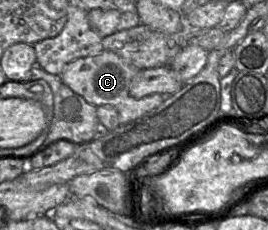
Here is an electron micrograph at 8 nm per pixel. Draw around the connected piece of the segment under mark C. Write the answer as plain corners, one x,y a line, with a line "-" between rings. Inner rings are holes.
104,50
98,55
78,58
68,63
60,77
68,87
93,106
114,107
119,114
119,125
125,125
154,110
165,100
165,96
161,94
152,94
141,99
130,96
130,84
140,70
142,69
128,63
116,53

